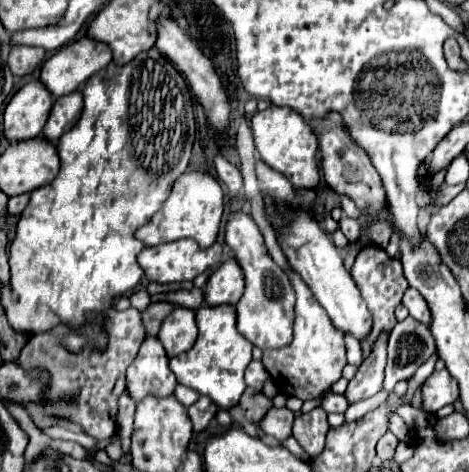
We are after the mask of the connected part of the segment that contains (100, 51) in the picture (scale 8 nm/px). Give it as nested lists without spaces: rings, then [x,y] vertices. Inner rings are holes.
[[[81,38],[77,42],[71,42],[67,46],[63,46],[59,52],[55,52],[53,56],[49,56],[43,62],[41,68],[41,76],[39,80],[43,82],[43,86],[53,94],[53,98],[71,94],[75,90],[79,90],[79,86],[93,74],[97,74],[99,70],[103,70],[107,64],[111,62],[111,50],[107,44],[103,42],[95,42],[91,38]]]

